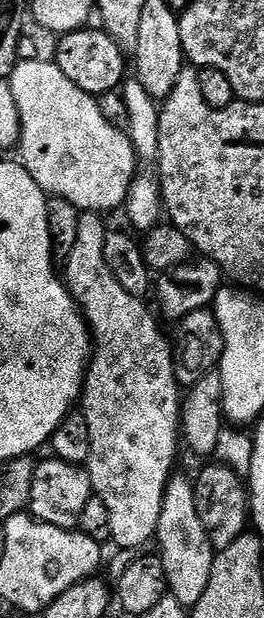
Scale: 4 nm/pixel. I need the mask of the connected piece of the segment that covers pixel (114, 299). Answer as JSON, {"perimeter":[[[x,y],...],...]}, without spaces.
{"perimeter":[[[81,212],[78,222],[78,238],[74,241],[74,250],[62,264],[62,279],[76,301],[81,312],[84,313],[84,320],[88,324],[88,331],[92,338],[92,358],[88,361],[88,371],[84,374],[84,386],[82,389],[82,414],[86,418],[86,426],[90,426],[90,458],[87,462],[87,470],[90,474],[90,482],[95,496],[102,498],[106,502],[106,510],[110,514],[110,534],[111,543],[117,544],[120,548],[140,548],[147,540],[151,541],[158,530],[158,522],[162,514],[162,502],[166,494],[168,481],[174,475],[172,467],[176,464],[176,444],[181,443],[180,435],[180,405],[182,403],[182,389],[176,382],[174,374],[174,362],[172,361],[172,344],[164,337],[164,332],[160,329],[161,321],[154,315],[150,309],[144,305],[145,301],[141,297],[129,294],[124,287],[118,283],[118,278],[114,278],[114,273],[110,266],[106,266],[106,234],[110,231],[109,225],[104,225],[105,217],[98,212]]]}

